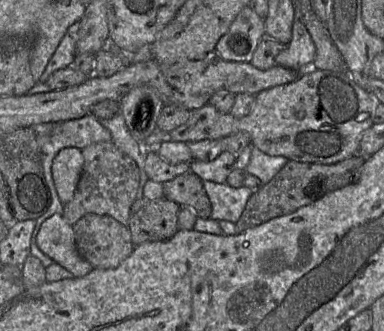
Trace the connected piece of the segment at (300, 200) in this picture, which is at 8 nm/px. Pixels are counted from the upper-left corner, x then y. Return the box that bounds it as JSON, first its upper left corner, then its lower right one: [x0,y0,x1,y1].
[237,153,365,234]

